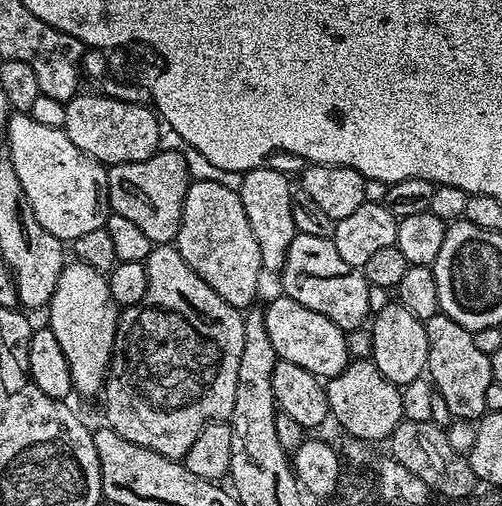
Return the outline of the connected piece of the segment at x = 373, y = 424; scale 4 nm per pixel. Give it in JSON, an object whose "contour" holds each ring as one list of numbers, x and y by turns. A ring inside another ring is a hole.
{"contour":[[372,359,353,360,338,376,332,377,325,384,325,393,332,419,345,434,355,439,375,442,388,441,403,420,401,388,388,380,374,366]]}

